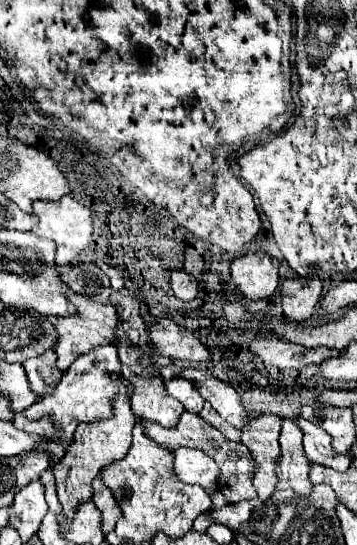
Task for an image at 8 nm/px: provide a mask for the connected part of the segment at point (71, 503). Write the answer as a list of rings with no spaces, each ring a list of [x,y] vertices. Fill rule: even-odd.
[[[112,376],[112,378],[120,386],[120,394],[114,402],[114,418],[92,422],[92,424],[80,424],[76,428],[74,442],[68,448],[64,460],[60,464],[56,464],[56,468],[52,468],[52,472],[56,476],[58,500],[62,504],[62,516],[64,518],[73,518],[76,506],[80,506],[80,502],[92,500],[92,480],[100,474],[100,470],[128,454],[130,440],[132,440],[132,428],[136,424],[136,416],[130,410],[130,402],[128,402],[128,396],[126,396],[124,382],[118,376]]]

